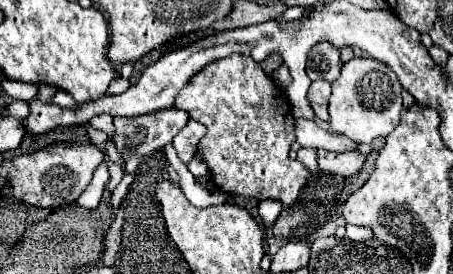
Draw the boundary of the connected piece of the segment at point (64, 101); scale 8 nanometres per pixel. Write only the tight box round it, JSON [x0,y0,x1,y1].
[54,89,78,109]

